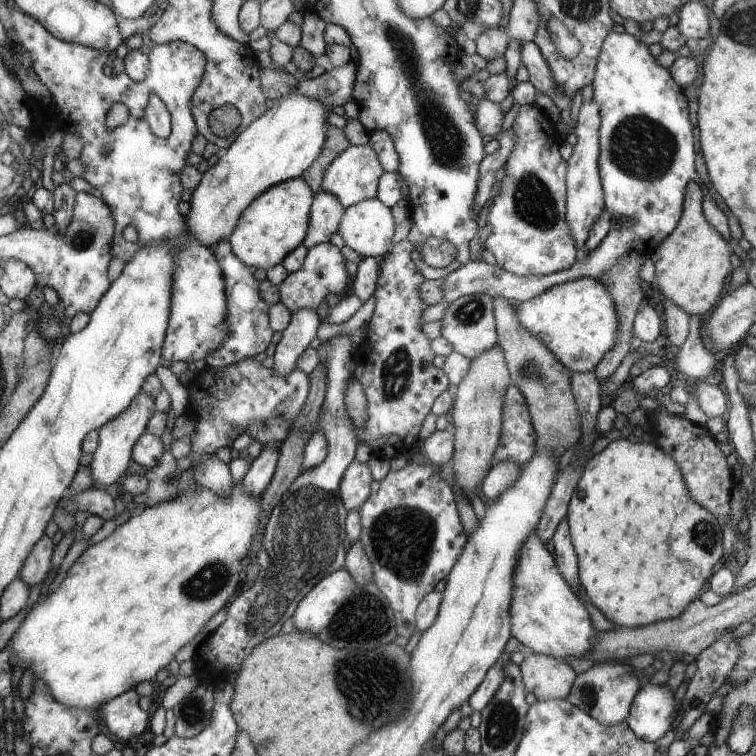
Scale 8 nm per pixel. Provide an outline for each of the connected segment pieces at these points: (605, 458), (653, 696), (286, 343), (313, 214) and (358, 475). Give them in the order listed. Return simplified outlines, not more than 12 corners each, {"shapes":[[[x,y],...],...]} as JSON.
{"shapes":[[[654,442],[591,454],[568,501],[614,626],[679,617],[721,524]],[[648,682],[624,722],[654,744],[675,714],[671,689]],[[313,310],[290,314],[273,354],[272,370],[287,375],[319,325]],[[316,194],[309,212],[309,250],[337,233],[344,209],[331,194]],[[353,460],[338,494],[346,512],[369,497],[372,477],[366,462]]]}

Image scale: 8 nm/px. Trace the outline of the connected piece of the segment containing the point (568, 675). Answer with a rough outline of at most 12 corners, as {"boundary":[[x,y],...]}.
{"boundary":[[525,655],[524,693],[537,701],[567,698],[576,679],[569,664]]}

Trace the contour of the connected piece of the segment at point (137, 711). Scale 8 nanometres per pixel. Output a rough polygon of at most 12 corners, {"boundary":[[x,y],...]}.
{"boundary":[[130,689],[100,707],[111,737],[127,742],[147,728],[149,714]]}

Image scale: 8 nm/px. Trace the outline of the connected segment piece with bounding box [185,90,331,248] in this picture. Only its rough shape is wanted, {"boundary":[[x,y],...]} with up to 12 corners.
{"boundary":[[296,94],[202,174],[186,231],[210,248],[324,148],[328,110]]}

